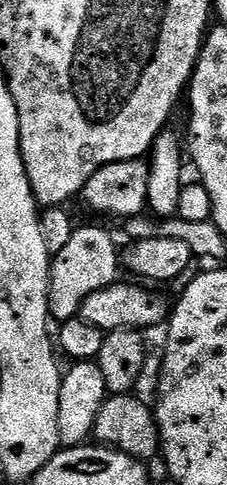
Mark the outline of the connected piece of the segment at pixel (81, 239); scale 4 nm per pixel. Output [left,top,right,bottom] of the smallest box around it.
[49,226,119,321]

